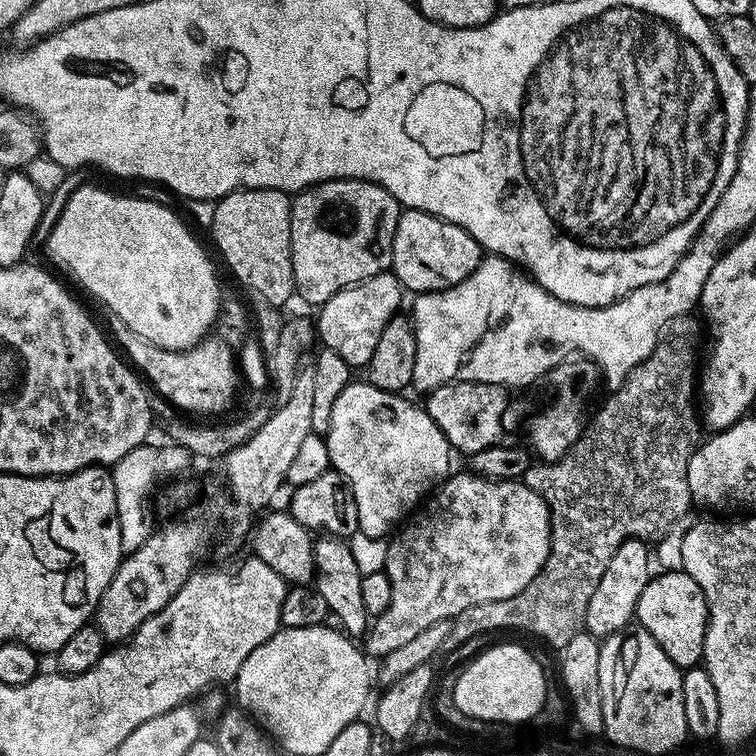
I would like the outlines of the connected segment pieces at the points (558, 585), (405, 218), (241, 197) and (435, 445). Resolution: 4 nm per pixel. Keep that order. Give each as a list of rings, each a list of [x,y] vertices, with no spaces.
[[[695,315],[670,318],[662,326],[660,336],[654,341],[652,353],[645,356],[638,366],[634,366],[621,380],[620,389],[589,419],[587,431],[560,460],[536,462],[524,471],[522,477],[526,486],[534,490],[548,504],[552,515],[552,545],[544,568],[536,575],[534,582],[526,586],[514,598],[502,598],[498,602],[482,602],[462,610],[458,614],[448,635],[449,641],[468,640],[483,632],[496,632],[499,628],[517,628],[520,632],[533,632],[541,636],[556,650],[562,650],[574,638],[576,632],[584,628],[586,606],[606,565],[614,558],[614,550],[622,542],[631,540],[655,541],[664,537],[676,520],[689,515],[688,507],[694,501],[690,494],[688,463],[693,452],[701,443],[702,424],[698,419],[698,404],[692,401],[698,392],[698,360],[696,351],[702,340],[702,324]]]
[[[404,208],[401,211],[398,226],[394,230],[390,271],[398,278],[401,288],[409,293],[440,292],[443,288],[453,288],[474,274],[481,259],[480,243],[462,226],[422,210]]]
[[[242,188],[222,196],[215,201],[216,209],[210,235],[220,251],[222,259],[228,263],[228,268],[245,284],[247,291],[258,290],[268,302],[284,306],[288,299],[293,299],[296,283],[292,273],[292,243],[290,242],[290,214],[292,200],[289,193],[279,188]]]
[[[353,382],[346,386],[346,390],[342,390],[342,394],[338,394],[334,411],[330,413],[330,426],[326,433],[330,462],[332,468],[343,474],[346,482],[350,482],[350,490],[354,490],[354,502],[358,502],[359,532],[370,534],[370,538],[387,537],[392,527],[395,529],[403,525],[417,511],[421,501],[450,472],[448,463],[453,453],[442,430],[438,430],[434,418],[430,418],[424,407],[419,403],[411,404],[404,398],[394,392],[378,390],[378,386],[367,382]]]

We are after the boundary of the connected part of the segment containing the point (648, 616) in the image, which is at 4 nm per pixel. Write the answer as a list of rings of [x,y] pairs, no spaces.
[[[661,571],[660,576],[653,575],[648,581],[646,590],[638,598],[635,619],[639,627],[646,629],[666,650],[666,658],[677,664],[681,670],[695,668],[704,659],[704,639],[708,625],[708,607],[706,598],[690,578],[690,574],[681,571]]]

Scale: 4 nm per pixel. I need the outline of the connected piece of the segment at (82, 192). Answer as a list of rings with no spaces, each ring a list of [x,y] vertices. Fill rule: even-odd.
[[[81,186],[73,193],[66,202],[60,219],[53,226],[50,237],[53,254],[80,279],[80,284],[86,291],[93,292],[112,311],[111,315],[115,319],[126,322],[126,326],[130,326],[130,330],[134,330],[134,334],[146,338],[154,346],[162,346],[166,350],[174,350],[175,352],[196,347],[201,340],[205,339],[213,331],[222,295],[222,287],[220,288],[219,282],[216,281],[216,272],[212,269],[207,254],[200,249],[199,242],[188,233],[187,226],[164,204],[155,204],[152,200],[139,200],[136,196],[115,196],[114,193],[107,192],[104,188],[88,187]]]

